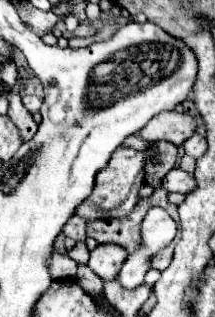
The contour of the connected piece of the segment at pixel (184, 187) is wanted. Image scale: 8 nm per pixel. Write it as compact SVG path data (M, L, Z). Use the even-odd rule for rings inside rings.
M174 167L174 169L166 175L166 191L168 191L168 193L176 191L176 193L188 195L192 189L196 189L196 179L194 179L190 173L182 171L180 167Z

